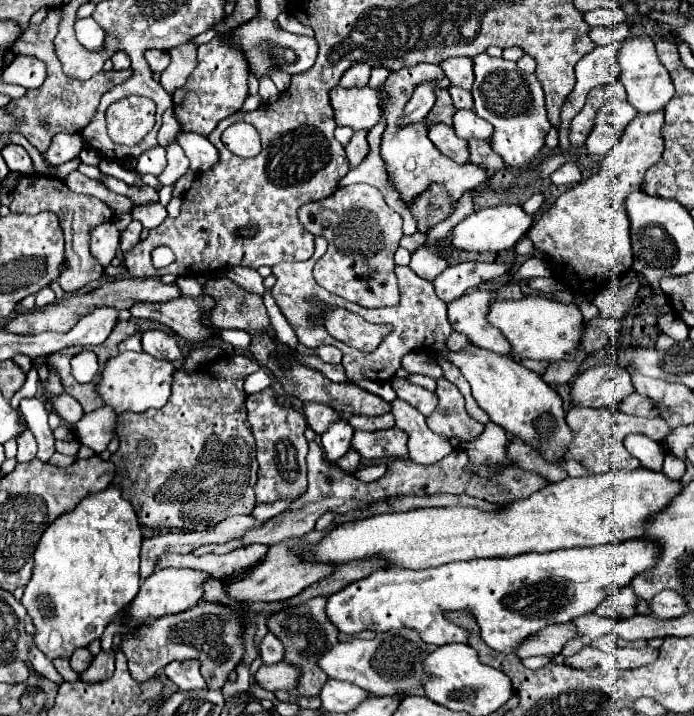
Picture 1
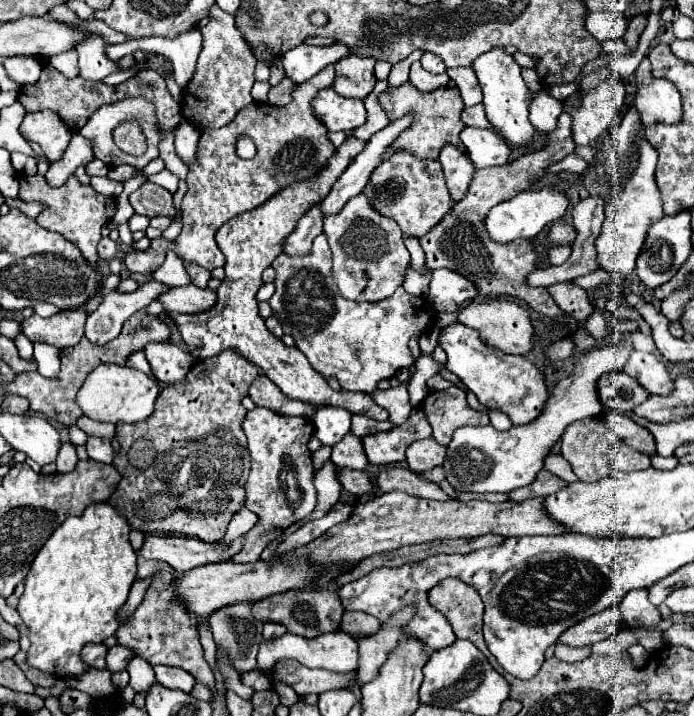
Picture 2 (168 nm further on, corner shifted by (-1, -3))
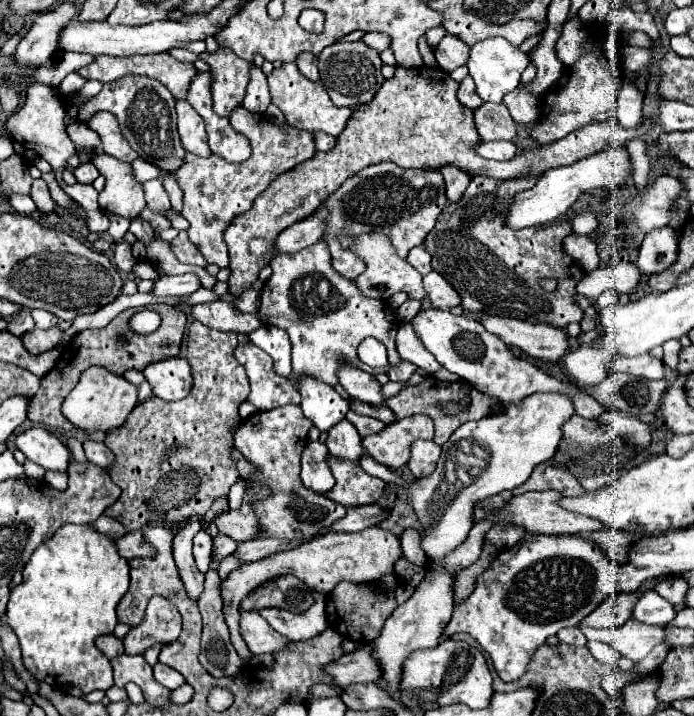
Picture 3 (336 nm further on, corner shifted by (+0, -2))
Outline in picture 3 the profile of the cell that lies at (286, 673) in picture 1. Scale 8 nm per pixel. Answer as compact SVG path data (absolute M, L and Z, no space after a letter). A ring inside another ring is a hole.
M362 646L354 654L344 654L336 662L324 666L324 674L332 680L332 684L340 690L350 684L370 684L380 678L380 668L376 660L370 656L370 646Z

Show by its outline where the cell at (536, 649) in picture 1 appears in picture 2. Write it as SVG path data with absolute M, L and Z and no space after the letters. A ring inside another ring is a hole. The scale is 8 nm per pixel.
M613 605L597 615L591 615L589 619L583 619L581 623L577 623L577 627L569 627L569 631L565 631L565 635L561 635L559 641L571 647L583 647L609 639L621 629L623 629L621 609Z

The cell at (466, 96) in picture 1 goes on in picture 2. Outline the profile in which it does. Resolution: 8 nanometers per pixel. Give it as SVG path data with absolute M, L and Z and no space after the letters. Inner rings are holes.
M475 105L475 107L465 107L463 113L461 113L461 121L467 125L467 127L477 127L477 129L493 129L493 125L489 123L487 115L485 115L485 109L483 105Z

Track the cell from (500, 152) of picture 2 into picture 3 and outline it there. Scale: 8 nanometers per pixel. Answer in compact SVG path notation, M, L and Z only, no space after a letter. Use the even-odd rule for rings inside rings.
M492 140L492 142L478 142L476 154L488 160L512 160L516 154L516 146L506 140Z

